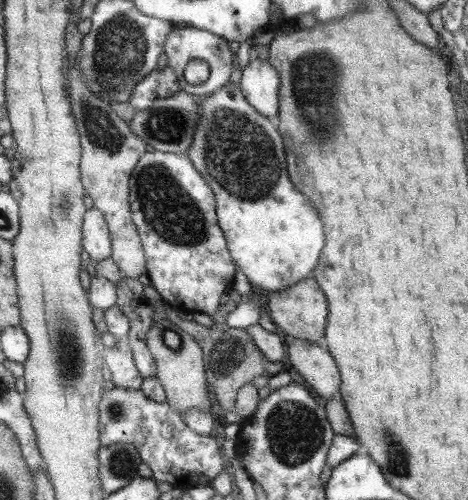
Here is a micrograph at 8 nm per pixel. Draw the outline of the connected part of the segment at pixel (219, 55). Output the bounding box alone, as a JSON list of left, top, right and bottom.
[166,26,234,97]

